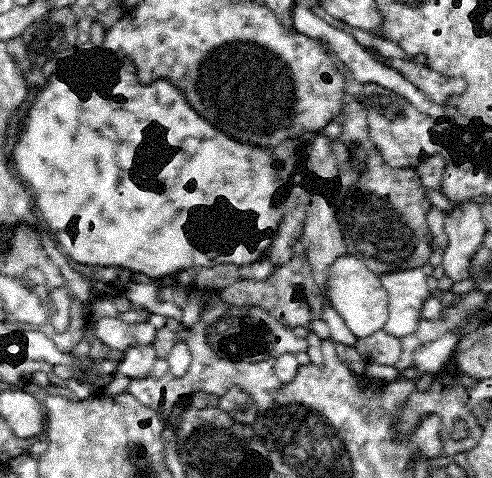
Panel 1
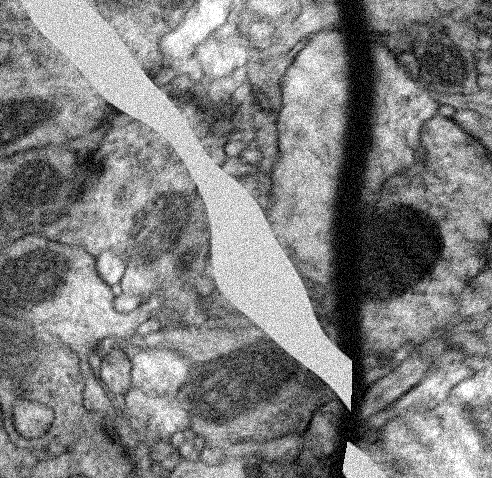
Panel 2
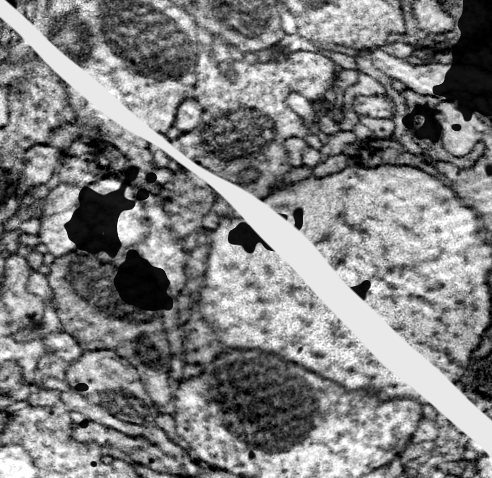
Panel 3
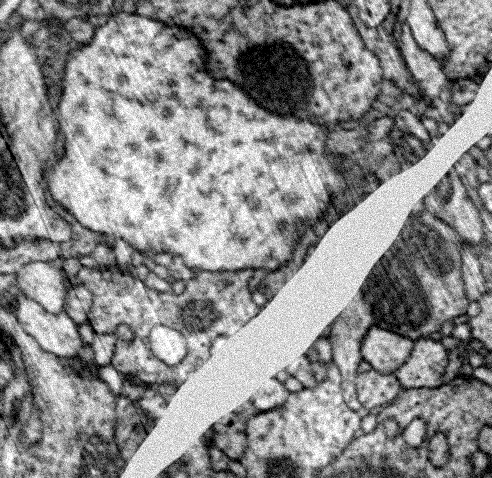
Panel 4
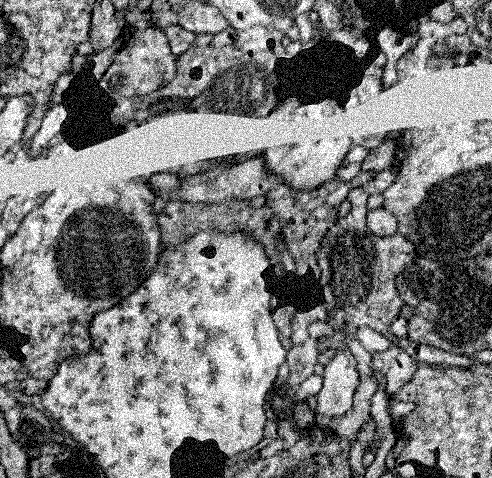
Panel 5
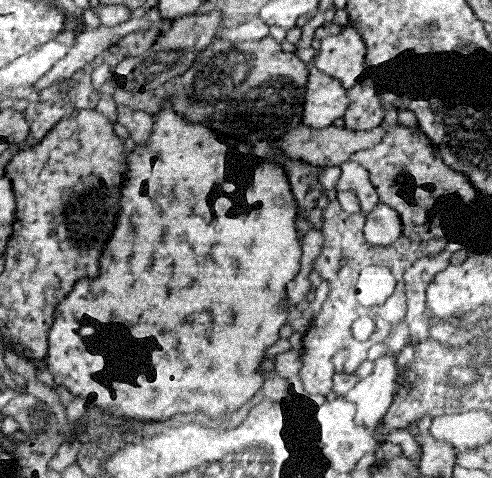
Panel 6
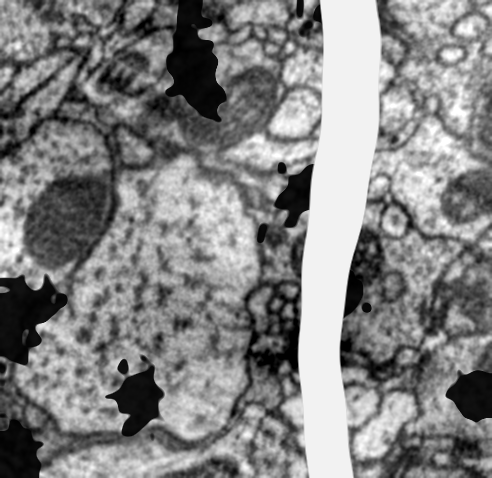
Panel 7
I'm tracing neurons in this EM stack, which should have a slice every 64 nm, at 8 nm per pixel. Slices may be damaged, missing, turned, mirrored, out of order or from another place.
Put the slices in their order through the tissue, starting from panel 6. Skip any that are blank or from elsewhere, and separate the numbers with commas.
6, 4, 7, 2, 3, 1, 5

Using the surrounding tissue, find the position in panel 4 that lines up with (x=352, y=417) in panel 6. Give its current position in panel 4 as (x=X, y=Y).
(x=40, y=307)

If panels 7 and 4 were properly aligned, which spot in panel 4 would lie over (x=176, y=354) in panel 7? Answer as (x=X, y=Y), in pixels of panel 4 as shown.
(x=130, y=172)

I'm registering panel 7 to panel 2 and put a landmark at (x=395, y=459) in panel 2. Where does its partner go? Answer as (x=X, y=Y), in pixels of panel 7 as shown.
(x=40, y=22)

